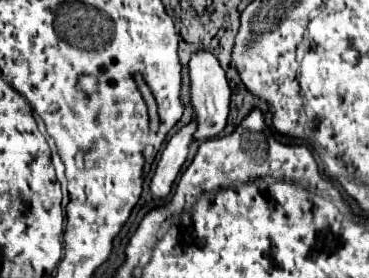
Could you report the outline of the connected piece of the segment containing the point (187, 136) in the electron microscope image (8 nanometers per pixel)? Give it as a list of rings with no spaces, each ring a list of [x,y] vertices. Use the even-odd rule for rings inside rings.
[[[191,121],[185,127],[181,127],[167,143],[165,151],[161,153],[161,159],[157,163],[157,171],[155,177],[151,181],[151,193],[153,197],[163,199],[165,195],[169,195],[171,185],[179,173],[179,169],[183,167],[183,163],[187,161],[189,155],[189,145],[193,141],[193,133],[197,129],[197,123]]]

